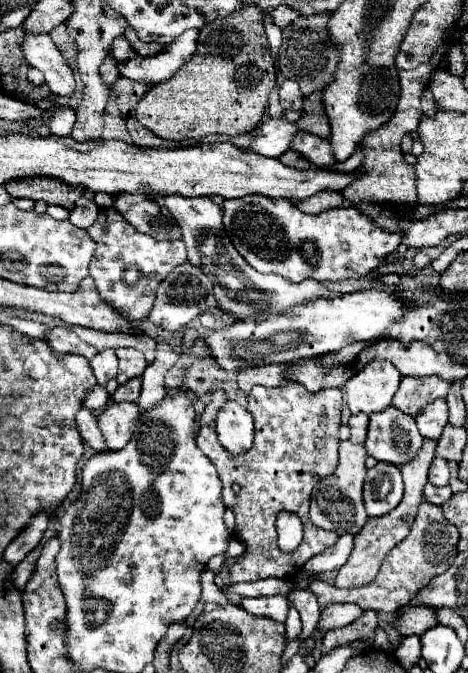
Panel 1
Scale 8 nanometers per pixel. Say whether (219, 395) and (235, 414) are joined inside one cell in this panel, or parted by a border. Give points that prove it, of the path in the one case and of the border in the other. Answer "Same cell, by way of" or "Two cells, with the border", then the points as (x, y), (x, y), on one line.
Two cells, with the border (229, 401), (218, 412), (216, 432), (218, 433), (219, 443), (233, 455), (247, 452), (253, 444), (255, 422), (254, 417), (248, 412), (247, 408)

